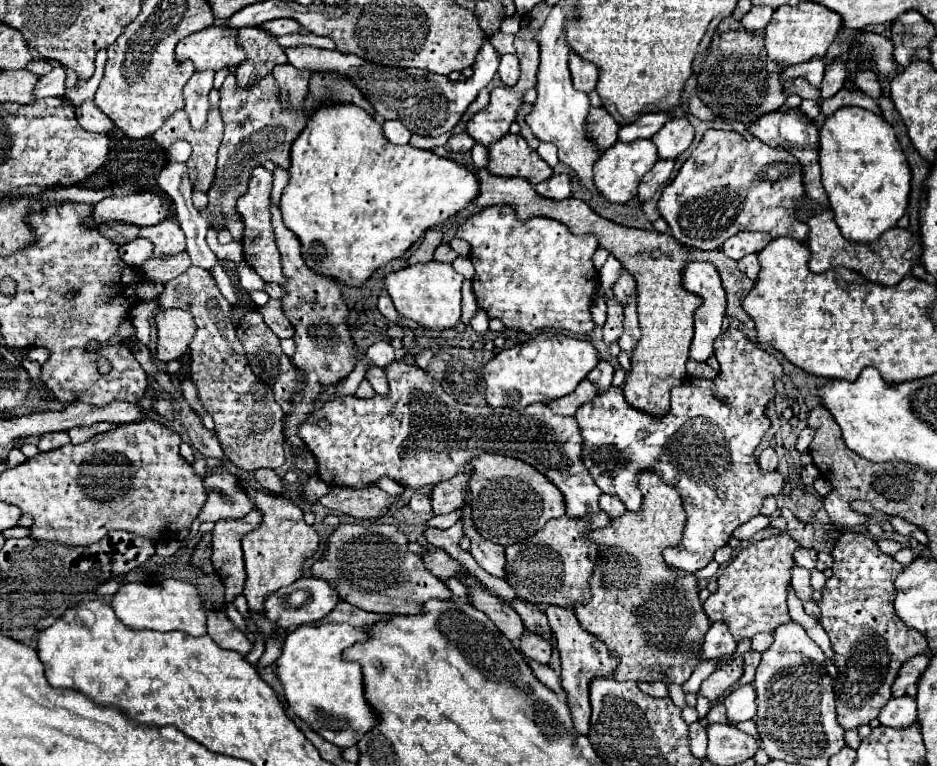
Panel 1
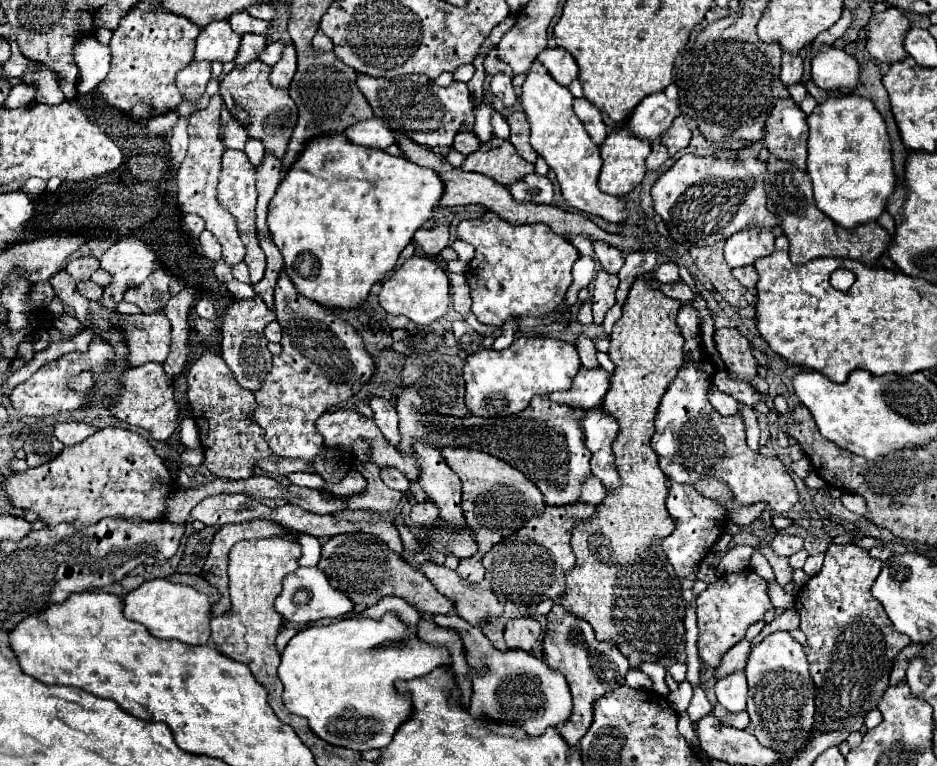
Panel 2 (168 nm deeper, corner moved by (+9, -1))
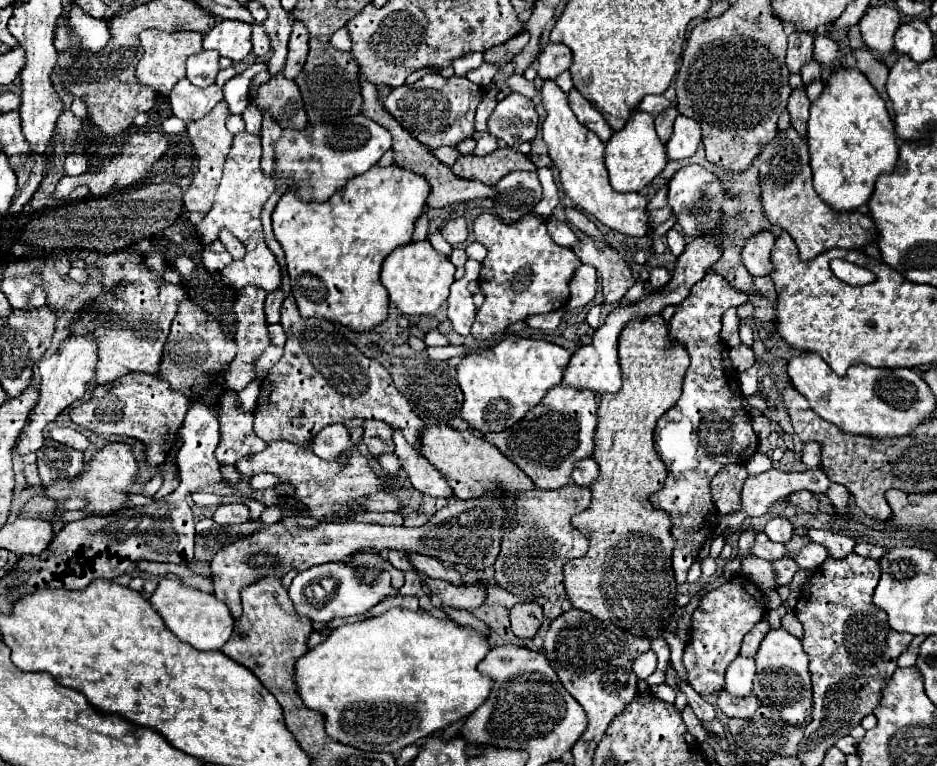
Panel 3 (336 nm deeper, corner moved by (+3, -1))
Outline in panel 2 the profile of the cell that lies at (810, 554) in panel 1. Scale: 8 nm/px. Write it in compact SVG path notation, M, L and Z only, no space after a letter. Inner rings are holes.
M776 534L772 540L772 550L778 556L792 556L804 548L804 540L800 536L786 536L786 534Z

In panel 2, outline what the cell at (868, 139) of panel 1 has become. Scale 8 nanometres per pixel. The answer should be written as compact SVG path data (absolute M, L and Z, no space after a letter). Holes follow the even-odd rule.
M830 96L824 104L808 116L810 138L808 138L808 174L814 184L816 206L842 228L856 228L858 224L876 222L888 208L888 200L896 186L896 174L890 152L890 138L882 114L874 108L872 100L862 96Z

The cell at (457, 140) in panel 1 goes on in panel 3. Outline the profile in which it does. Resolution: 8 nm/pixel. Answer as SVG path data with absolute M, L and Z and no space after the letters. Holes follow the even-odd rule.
M476 132L474 138L476 138L476 150L474 150L476 156L486 156L498 148L498 140L488 132Z

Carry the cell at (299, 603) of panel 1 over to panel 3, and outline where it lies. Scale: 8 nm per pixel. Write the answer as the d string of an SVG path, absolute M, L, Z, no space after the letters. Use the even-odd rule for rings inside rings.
M328 562L328 564L318 564L312 566L304 572L300 572L290 586L290 598L296 606L296 610L302 616L308 616L310 620L320 620L320 622L330 622L340 616L356 616L364 614L370 608L374 608L378 602L384 598L398 596L398 592L390 586L390 576L388 572L376 574L372 584L364 582L356 564L348 562Z

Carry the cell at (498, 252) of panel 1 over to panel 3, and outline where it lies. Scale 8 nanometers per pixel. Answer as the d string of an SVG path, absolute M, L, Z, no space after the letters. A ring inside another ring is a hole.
M482 214L474 222L474 236L488 248L488 256L480 270L480 290L486 300L476 312L470 334L484 342L506 326L526 320L532 314L554 312L568 302L568 284L580 264L572 248L558 246L548 230L546 220L528 214L518 222L504 224L492 214Z

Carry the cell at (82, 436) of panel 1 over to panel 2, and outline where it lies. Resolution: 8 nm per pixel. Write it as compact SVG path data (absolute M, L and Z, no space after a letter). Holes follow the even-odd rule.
M68 422L68 424L54 424L54 436L64 444L64 446L74 446L82 440L86 440L88 436L92 436L98 428L90 426L90 424L76 424L76 422Z

